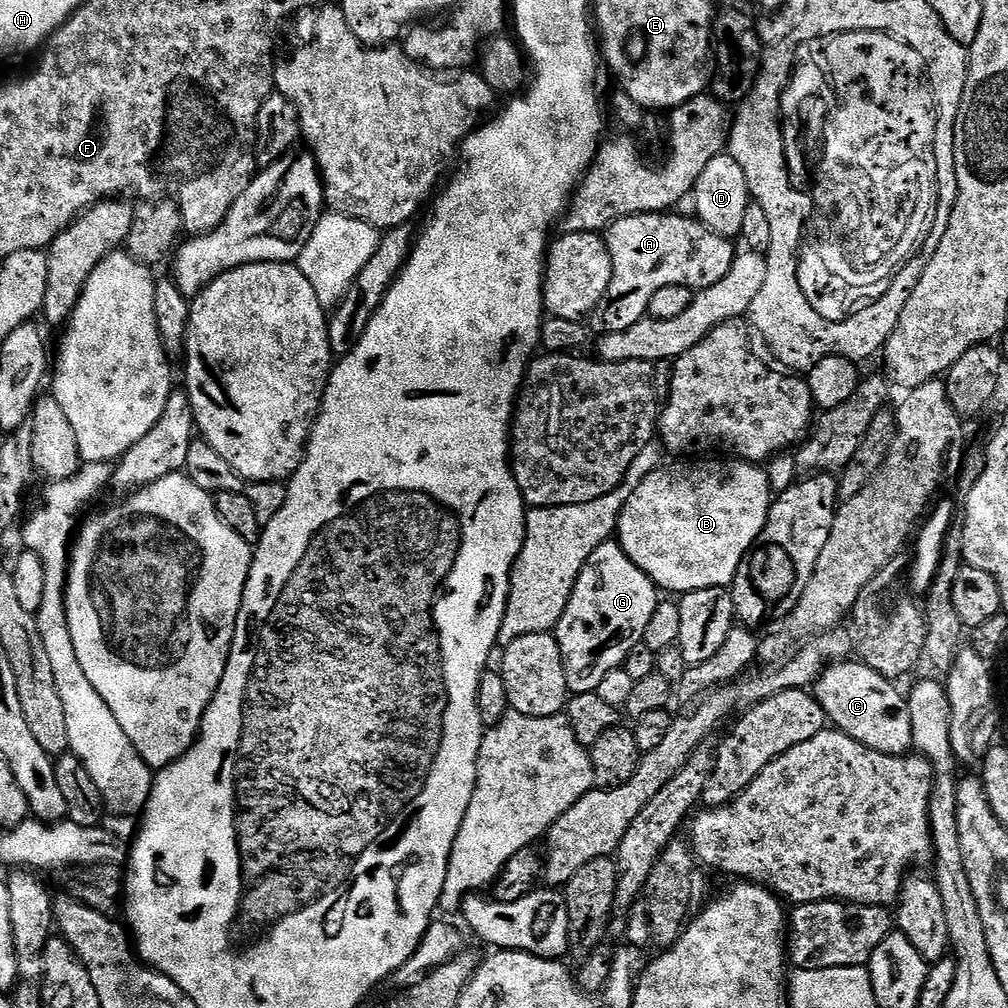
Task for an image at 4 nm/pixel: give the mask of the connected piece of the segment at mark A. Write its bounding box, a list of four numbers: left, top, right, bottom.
[594,212,738,332]

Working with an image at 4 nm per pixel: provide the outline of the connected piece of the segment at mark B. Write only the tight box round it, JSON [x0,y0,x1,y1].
[615,458,774,594]

